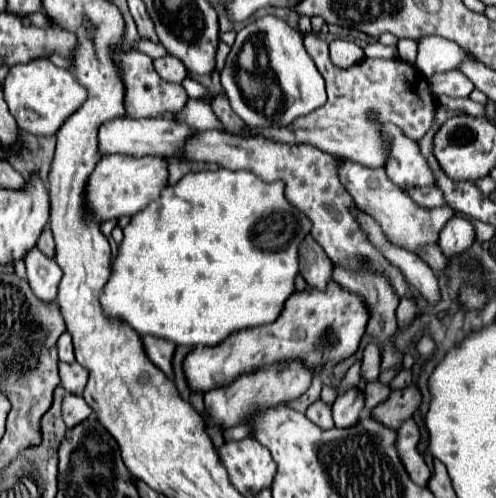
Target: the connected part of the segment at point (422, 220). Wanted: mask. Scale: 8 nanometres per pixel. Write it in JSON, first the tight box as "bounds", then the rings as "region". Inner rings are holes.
{"bounds":[338,159,454,253],"region":[[[338,159],[338,165],[340,165],[340,183],[352,195],[352,199],[356,201],[356,207],[372,215],[380,223],[380,227],[384,229],[384,233],[390,237],[392,243],[402,245],[404,249],[410,249],[412,253],[416,253],[420,245],[436,243],[438,233],[444,227],[444,223],[450,217],[454,217],[454,211],[448,207],[424,209],[416,205],[416,201],[408,195],[408,191],[404,191],[402,187],[394,185],[388,179],[384,169],[364,169],[364,165],[356,165],[344,159]]]}

